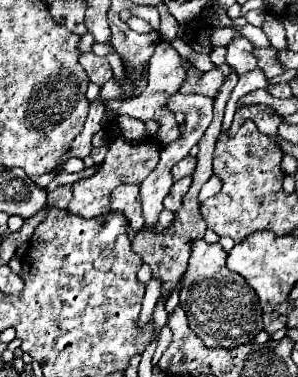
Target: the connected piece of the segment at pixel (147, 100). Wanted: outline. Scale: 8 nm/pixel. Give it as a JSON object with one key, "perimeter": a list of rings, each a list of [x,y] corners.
{"perimeter":[[[159,41],[157,47],[155,47],[155,53],[151,55],[149,59],[149,75],[147,75],[147,87],[141,95],[133,97],[133,99],[125,99],[125,101],[103,101],[105,103],[105,109],[115,113],[115,115],[129,115],[133,119],[141,119],[141,121],[147,121],[147,119],[155,119],[159,121],[159,141],[161,145],[169,145],[173,141],[179,139],[179,125],[173,117],[171,111],[167,111],[165,107],[165,101],[169,95],[177,93],[183,79],[185,79],[185,67],[181,65],[181,57],[179,53],[173,49],[173,45],[169,41]]]}

